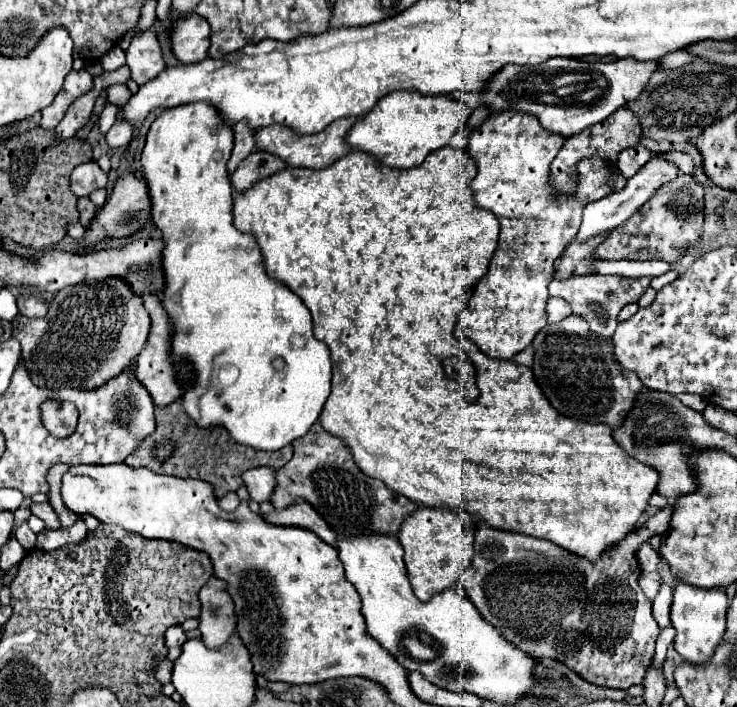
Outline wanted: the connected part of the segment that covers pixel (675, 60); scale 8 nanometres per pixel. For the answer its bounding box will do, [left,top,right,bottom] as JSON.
[660,50,696,68]

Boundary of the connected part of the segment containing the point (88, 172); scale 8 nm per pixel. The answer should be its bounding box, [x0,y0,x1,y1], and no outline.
[70,160,108,198]

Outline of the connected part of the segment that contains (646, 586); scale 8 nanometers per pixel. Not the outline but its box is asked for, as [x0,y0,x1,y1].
[640,572,660,600]

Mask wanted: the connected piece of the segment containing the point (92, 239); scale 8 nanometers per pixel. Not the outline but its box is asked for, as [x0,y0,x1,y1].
[78,174,150,248]

